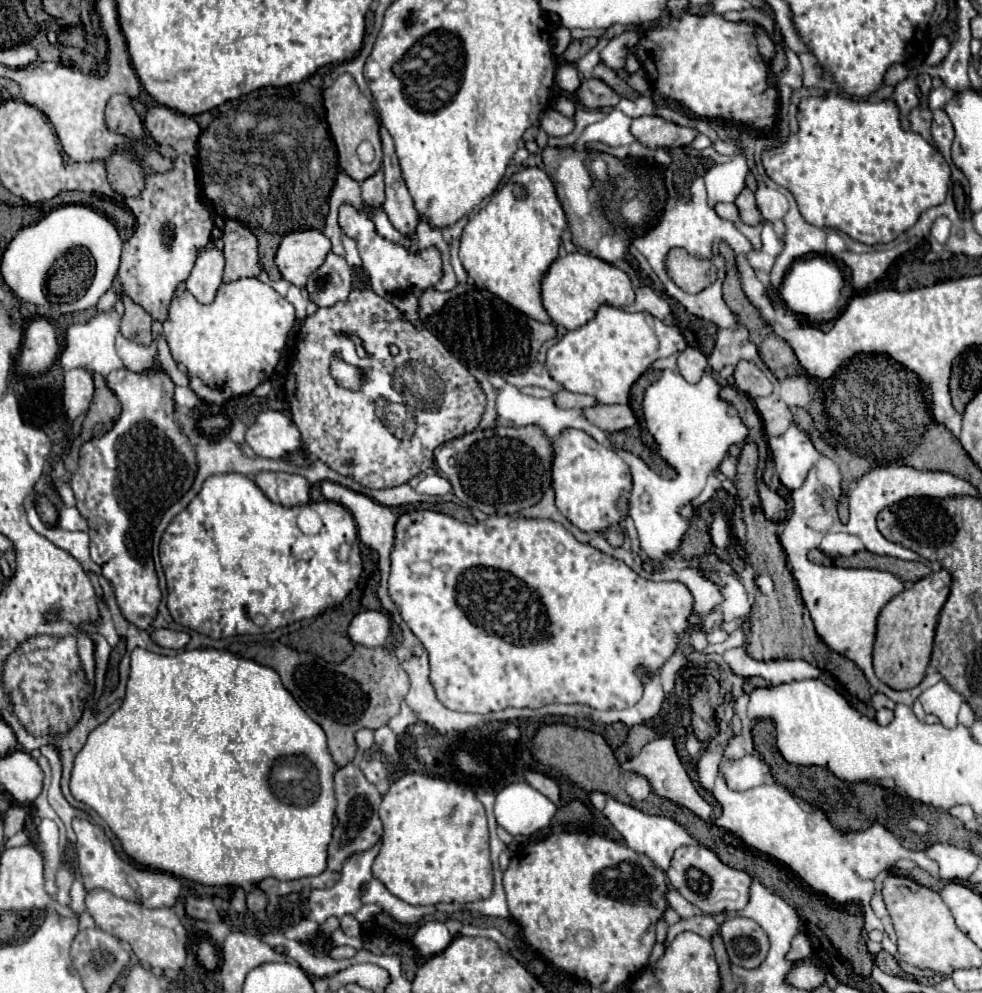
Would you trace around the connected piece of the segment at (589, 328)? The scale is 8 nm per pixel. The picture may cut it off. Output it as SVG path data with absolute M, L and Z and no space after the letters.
M602 304L592 320L588 320L578 330L570 330L548 350L546 368L550 376L570 392L592 394L598 398L600 404L626 404L630 386L654 360L682 352L684 348L686 348L686 340L676 326L664 324L662 320L654 318L648 312L626 312L624 308Z

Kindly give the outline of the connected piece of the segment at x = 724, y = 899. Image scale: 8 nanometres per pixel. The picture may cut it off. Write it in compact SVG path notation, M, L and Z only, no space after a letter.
M682 846L674 852L672 864L666 870L672 886L696 908L700 908L706 914L734 914L740 912L748 904L750 896L750 884L752 878L736 868L730 868L718 860L718 856L704 848L704 846Z

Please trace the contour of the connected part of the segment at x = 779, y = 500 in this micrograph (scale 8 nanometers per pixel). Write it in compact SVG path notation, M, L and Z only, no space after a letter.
M759 474L757 479L758 496L760 496L760 504L762 504L762 510L764 510L764 516L766 520L772 520L772 522L782 522L786 518L786 502L782 496L778 496L776 492L772 492L770 488L764 486L764 482Z

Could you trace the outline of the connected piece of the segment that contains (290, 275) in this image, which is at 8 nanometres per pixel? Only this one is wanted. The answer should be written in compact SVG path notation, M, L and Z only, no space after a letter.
M290 232L278 246L276 266L284 280L294 286L306 286L308 276L320 268L328 252L330 240L322 232Z

